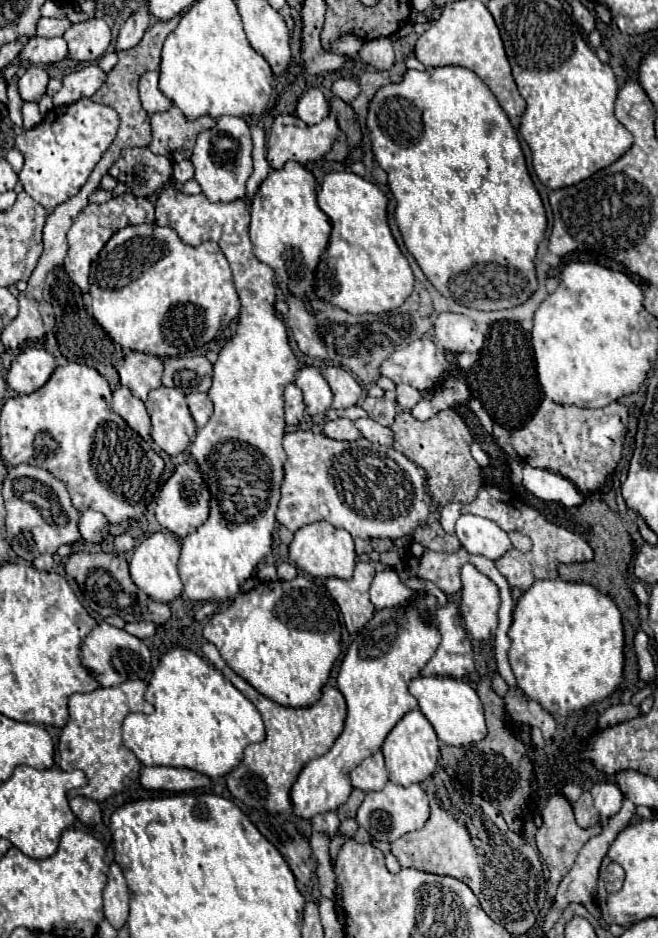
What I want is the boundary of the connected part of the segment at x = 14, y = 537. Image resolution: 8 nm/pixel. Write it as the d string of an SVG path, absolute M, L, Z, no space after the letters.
M34 465L10 467L2 483L2 497L6 507L6 539L18 557L32 561L42 553L54 555L62 543L82 539L76 527L80 511L72 505L66 483L50 471Z

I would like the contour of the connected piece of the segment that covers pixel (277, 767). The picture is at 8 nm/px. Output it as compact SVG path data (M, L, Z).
M204 643L202 651L208 657L208 661L214 663L214 667L218 671L222 671L222 675L248 701L254 703L254 707L260 711L260 715L264 719L264 725L266 725L266 739L260 741L260 743L250 743L244 749L242 763L226 775L226 785L228 785L230 793L236 799L240 799L242 803L250 805L250 807L264 807L264 809L274 811L274 813L284 813L284 815L290 815L292 821L300 823L292 815L290 787L296 781L300 769L306 765L306 761L326 753L330 749L330 745L336 741L336 737L342 733L344 719L346 719L346 703L344 703L342 693L336 687L326 685L322 689L322 697L314 705L308 705L308 707L284 707L284 705L278 705L274 701L270 701L268 697L260 695L250 683L246 683L242 677L238 677L226 665L226 661L220 657L218 649L212 643Z

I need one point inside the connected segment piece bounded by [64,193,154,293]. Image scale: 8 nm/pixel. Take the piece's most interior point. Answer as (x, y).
(96, 224)

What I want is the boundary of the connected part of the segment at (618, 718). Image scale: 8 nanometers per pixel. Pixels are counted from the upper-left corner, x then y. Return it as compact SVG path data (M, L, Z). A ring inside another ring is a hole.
M626 703L626 705L612 705L610 709L606 709L598 719L598 729L606 729L606 727L612 727L612 725L618 725L622 721L628 721L628 719L634 719L640 715L640 709Z

